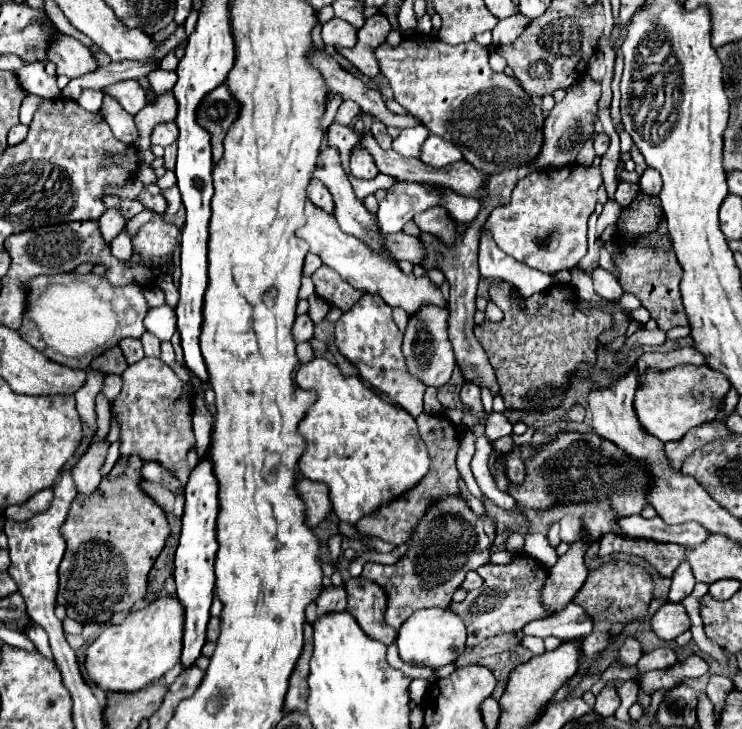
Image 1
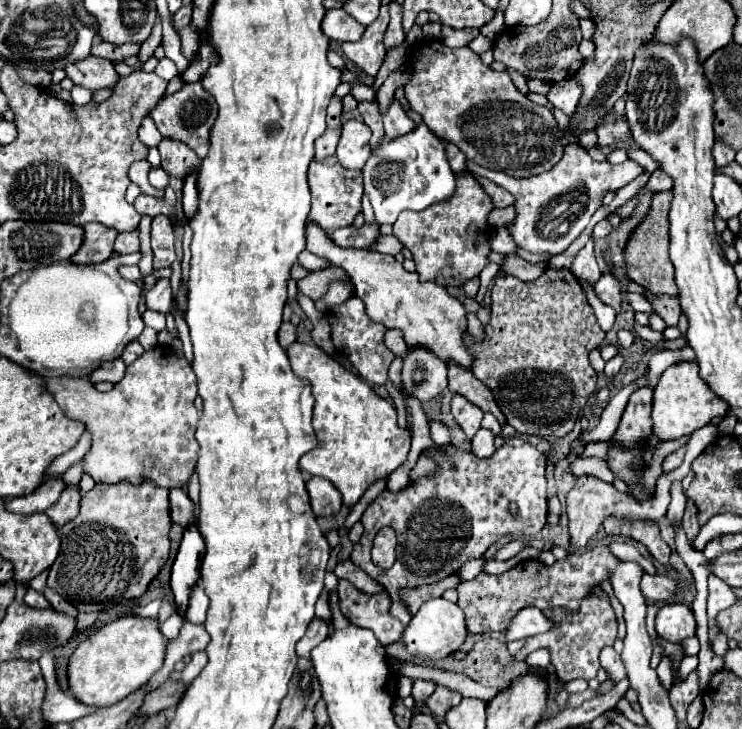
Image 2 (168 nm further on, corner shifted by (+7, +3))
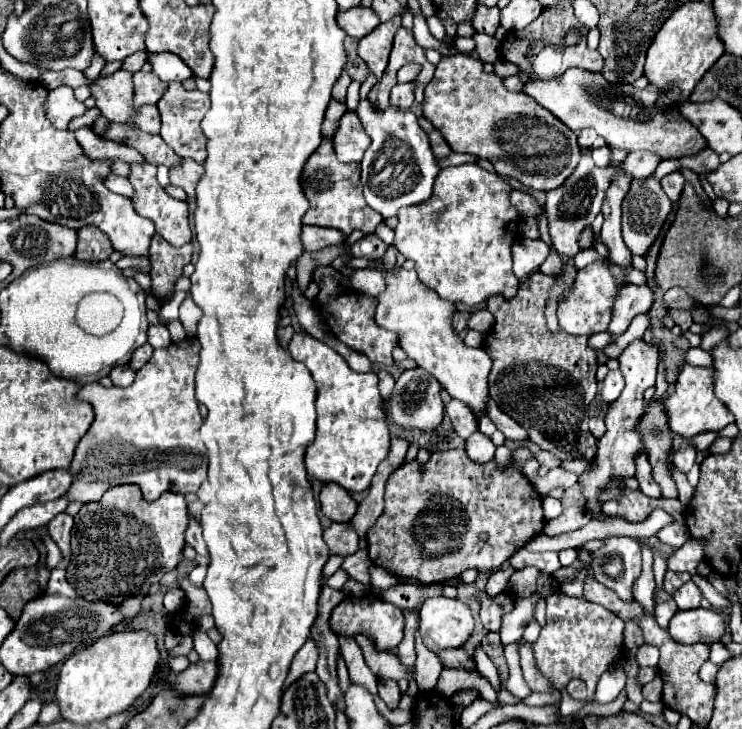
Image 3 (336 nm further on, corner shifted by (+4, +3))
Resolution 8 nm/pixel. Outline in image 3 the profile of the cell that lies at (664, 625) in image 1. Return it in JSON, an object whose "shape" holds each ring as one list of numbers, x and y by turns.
{"shape":[[678,610,668,626,670,636,680,644,714,644,726,632,726,620,714,610]]}

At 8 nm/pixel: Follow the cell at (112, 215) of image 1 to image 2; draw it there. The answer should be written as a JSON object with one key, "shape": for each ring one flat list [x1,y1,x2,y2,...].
{"shape":[[85,224,85,240,79,252,71,258,75,264,95,264,95,262,105,262,111,252,113,252,113,242,117,232,113,228,107,228,103,224]]}

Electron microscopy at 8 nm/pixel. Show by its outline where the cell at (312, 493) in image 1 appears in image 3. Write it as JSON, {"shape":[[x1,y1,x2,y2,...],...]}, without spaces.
{"shape":[[326,484,320,492,322,512,332,522,350,522,358,510,358,502,348,494,348,490,338,484]]}

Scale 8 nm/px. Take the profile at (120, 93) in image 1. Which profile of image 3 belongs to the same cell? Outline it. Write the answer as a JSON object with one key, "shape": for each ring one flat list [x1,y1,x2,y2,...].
{"shape":[[97,107,91,108,87,110,84,115,74,118,74,120,70,120,68,130,74,132,74,130,78,130,78,128,82,128,82,126,92,126,94,120,96,120,100,114,101,112]]}

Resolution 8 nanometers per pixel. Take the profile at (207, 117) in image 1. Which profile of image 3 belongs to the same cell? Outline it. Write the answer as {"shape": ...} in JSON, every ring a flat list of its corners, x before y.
{"shape":[[172,82,168,86,168,90,164,92,164,96,160,98,158,108,160,108,160,114,162,114,160,136,164,138,164,142,170,144,178,156,192,158,192,160,202,164,206,160,206,136,200,128,200,122,210,108,210,96,200,92,200,90,188,92,188,90,184,90,184,86,180,82]]}

